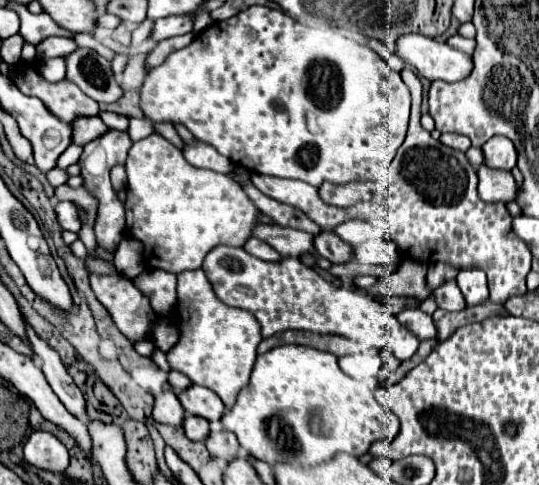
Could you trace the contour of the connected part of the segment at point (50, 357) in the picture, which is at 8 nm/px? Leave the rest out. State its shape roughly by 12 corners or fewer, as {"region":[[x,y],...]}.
{"region":[[27,325],[29,341],[41,371],[75,417],[87,415],[85,399],[59,355],[37,339]]}

